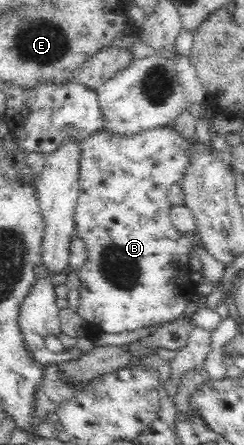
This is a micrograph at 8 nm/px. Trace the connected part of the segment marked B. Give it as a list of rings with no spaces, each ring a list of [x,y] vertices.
[[[172,126],[129,136],[100,131],[79,142],[80,193],[74,211],[75,237],[84,241],[87,259],[77,271],[80,283],[77,313],[103,334],[121,334],[172,322],[187,311],[192,296],[197,294],[188,260],[193,257],[191,251],[202,245],[196,234],[180,237],[172,227],[171,205],[167,200],[168,188],[184,177],[192,153],[190,141]]]

